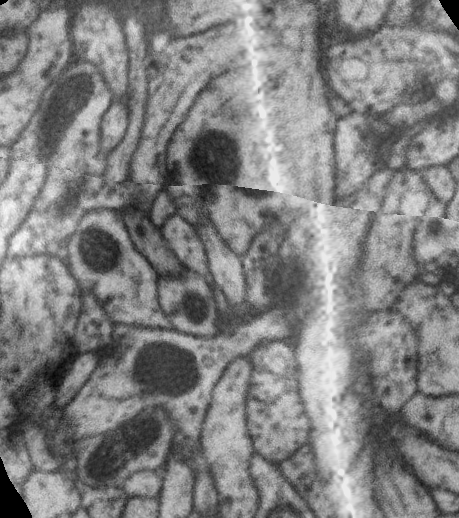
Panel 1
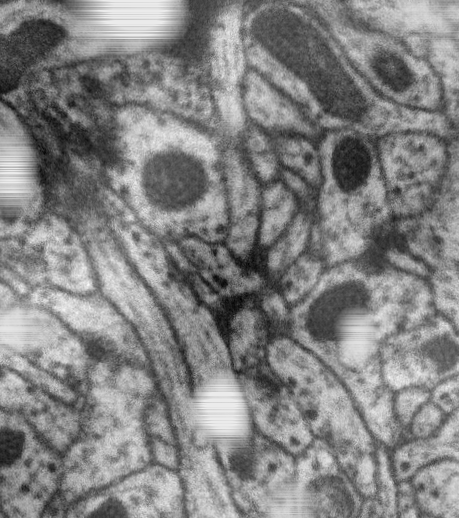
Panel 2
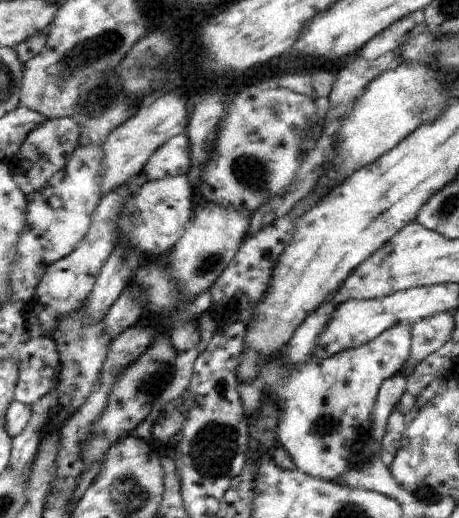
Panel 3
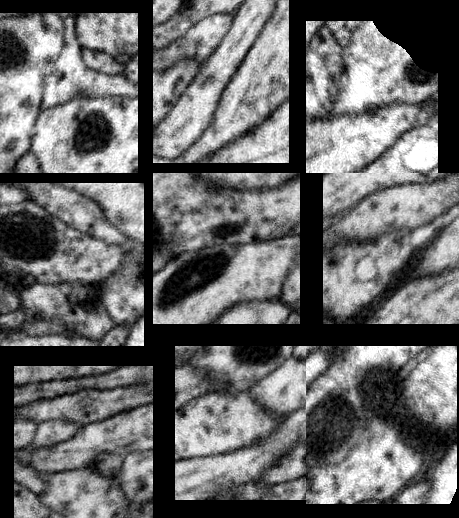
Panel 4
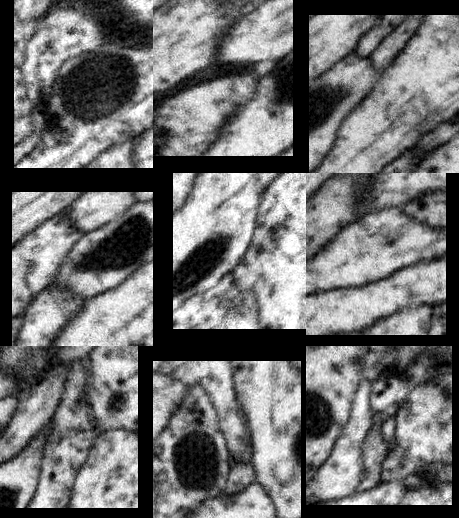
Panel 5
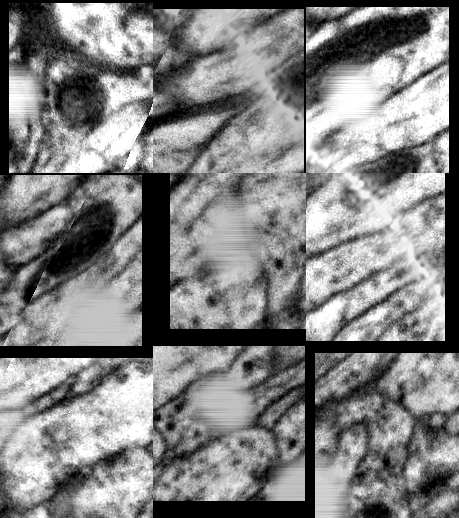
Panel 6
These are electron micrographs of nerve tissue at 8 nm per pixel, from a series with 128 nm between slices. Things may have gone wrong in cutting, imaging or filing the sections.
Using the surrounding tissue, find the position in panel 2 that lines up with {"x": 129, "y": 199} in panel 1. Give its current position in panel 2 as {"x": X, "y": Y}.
{"x": 298, "y": 138}

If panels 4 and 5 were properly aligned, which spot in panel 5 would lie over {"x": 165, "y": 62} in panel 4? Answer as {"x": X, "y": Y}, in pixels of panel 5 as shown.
{"x": 389, "y": 358}

